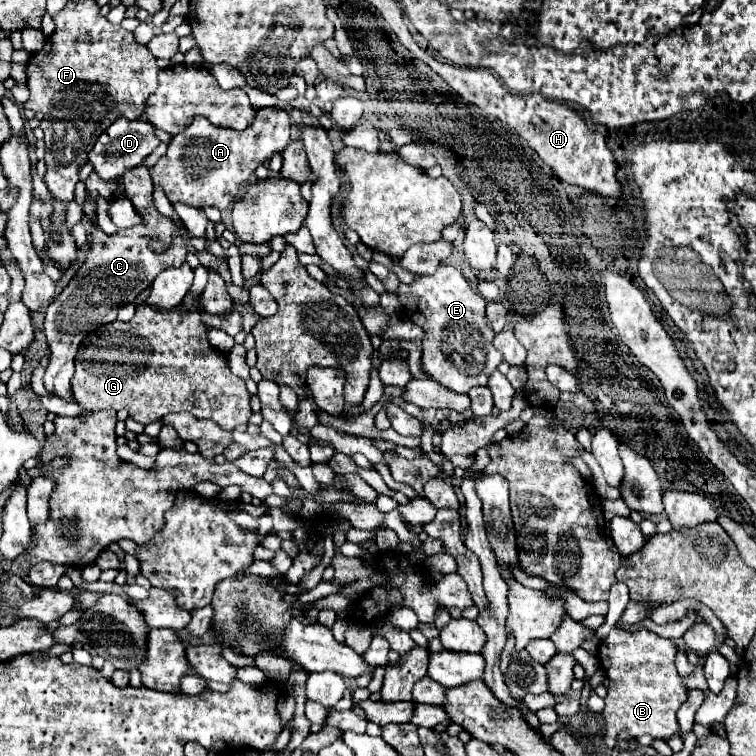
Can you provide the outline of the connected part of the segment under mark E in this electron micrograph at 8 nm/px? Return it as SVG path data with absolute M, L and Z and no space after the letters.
M441 264L433 276L415 278L411 284L399 284L397 298L407 320L423 328L423 366L453 392L469 392L475 386L487 386L487 378L501 364L501 352L493 348L495 332L485 316L483 296L469 286L465 276L447 264Z

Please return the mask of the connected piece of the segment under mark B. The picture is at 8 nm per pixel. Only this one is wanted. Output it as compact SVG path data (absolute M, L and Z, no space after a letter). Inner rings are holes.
M641 628L637 632L615 630L611 636L601 640L599 650L597 650L597 660L599 660L601 668L605 670L609 688L607 688L605 708L601 712L603 726L599 730L599 738L605 742L607 748L615 746L621 732L625 732L629 740L635 740L643 734L647 734L651 738L659 738L659 740L669 740L671 736L675 736L679 732L679 722L677 722L675 714L681 708L681 704L687 700L687 690L681 684L681 676L677 674L677 668L675 668L675 652L677 650L675 650L673 640L659 638L657 634L653 634L645 628Z

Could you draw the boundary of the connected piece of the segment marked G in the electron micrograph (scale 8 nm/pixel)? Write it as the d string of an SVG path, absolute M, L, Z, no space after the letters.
M199 298L195 300L193 308L179 304L169 310L159 310L157 306L143 302L137 304L131 322L115 320L89 332L75 356L75 376L71 380L75 402L85 412L97 412L103 408L127 408L129 416L141 424L151 424L153 420L159 420L171 412L189 412L199 420L213 420L219 428L229 432L241 424L247 424L253 412L249 406L251 396L245 388L245 380L231 374L225 354L209 344L209 326L201 320L201 314L205 314L205 308L201 308Z

